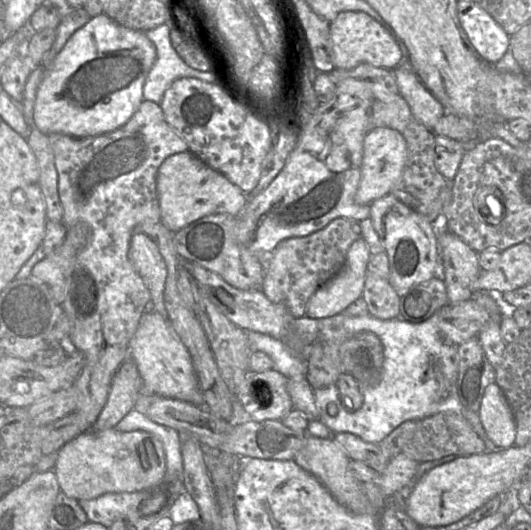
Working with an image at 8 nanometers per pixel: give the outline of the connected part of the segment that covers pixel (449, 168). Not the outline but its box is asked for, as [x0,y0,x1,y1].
[435,136,465,181]

